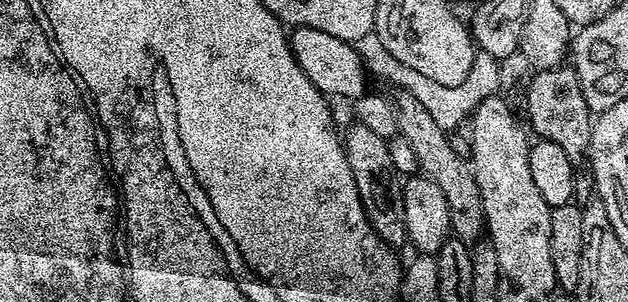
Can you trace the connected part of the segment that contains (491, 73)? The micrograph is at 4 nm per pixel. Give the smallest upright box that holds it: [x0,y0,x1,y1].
[357,32,501,131]

